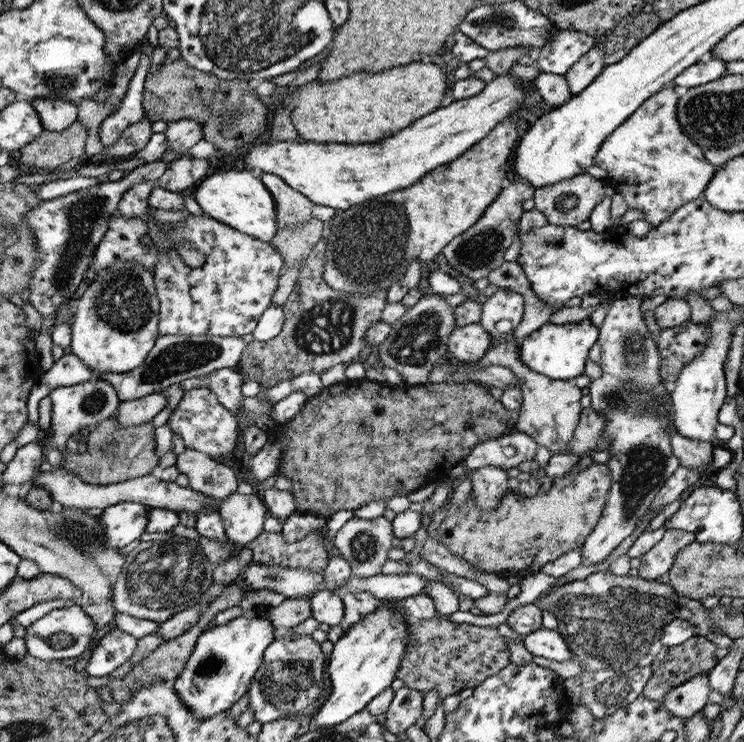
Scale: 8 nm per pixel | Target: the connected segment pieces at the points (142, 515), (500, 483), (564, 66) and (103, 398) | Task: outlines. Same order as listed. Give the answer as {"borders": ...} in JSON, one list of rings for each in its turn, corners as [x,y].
{"borders":[[[[122,502],[104,509],[104,514],[100,516],[101,524],[105,528],[105,543],[107,548],[122,548],[140,539],[144,534],[149,522],[150,506],[138,504],[136,502]]],[[[484,465],[471,470],[469,478],[472,480],[472,495],[477,506],[483,510],[493,510],[504,495],[511,490],[508,479],[512,473],[498,466]]],[[[557,30],[554,39],[549,39],[538,58],[540,70],[557,75],[566,75],[568,70],[596,43],[596,38],[580,32]]],[[[96,377],[72,386],[56,387],[50,390],[49,396],[52,399],[50,427],[53,431],[50,431],[49,441],[60,452],[66,450],[65,440],[70,436],[83,438],[98,423],[114,416],[114,410],[119,408],[121,402],[115,388],[108,381]]]]}

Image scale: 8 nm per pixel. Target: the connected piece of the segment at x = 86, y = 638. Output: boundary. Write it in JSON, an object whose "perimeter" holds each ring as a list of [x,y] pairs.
{"perimeter":[[[79,603],[51,610],[46,616],[32,622],[26,631],[24,639],[28,654],[45,661],[53,661],[80,657],[88,649],[93,651],[96,644],[92,641],[92,636],[96,635],[98,627],[88,612],[84,611],[82,603]]]}

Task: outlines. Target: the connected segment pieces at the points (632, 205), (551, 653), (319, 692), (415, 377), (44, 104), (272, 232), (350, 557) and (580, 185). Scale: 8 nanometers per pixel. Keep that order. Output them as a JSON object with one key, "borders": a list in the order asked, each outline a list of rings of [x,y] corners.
{"borders":[[[[668,84],[663,90],[660,90],[657,94],[654,94],[651,98],[648,98],[636,111],[634,111],[604,142],[600,145],[600,149],[596,152],[593,164],[604,169],[608,175],[608,183],[614,186],[615,192],[624,196],[624,200],[626,200],[626,204],[628,204],[628,208],[630,210],[640,210],[642,214],[644,214],[644,219],[651,226],[658,226],[658,224],[662,224],[664,220],[668,220],[680,206],[684,206],[684,204],[688,204],[688,202],[692,202],[692,200],[698,199],[700,194],[704,193],[706,190],[706,186],[708,186],[708,182],[714,178],[716,172],[719,170],[720,166],[715,166],[711,164],[708,160],[706,160],[704,156],[704,152],[698,144],[694,143],[692,139],[688,139],[686,137],[686,133],[682,131],[682,125],[680,125],[680,121],[678,121],[678,115],[676,115],[676,110],[678,107],[678,102],[680,98],[680,89],[676,88],[673,84]]],[[[542,627],[524,637],[524,645],[533,656],[542,656],[548,660],[566,664],[569,660],[576,658],[563,634],[556,629],[550,630]]],[[[292,627],[286,631],[281,631],[279,638],[263,653],[263,666],[259,668],[248,692],[248,709],[253,709],[254,720],[262,724],[290,716],[305,724],[332,692],[332,684],[329,684],[328,676],[324,676],[326,658],[321,644],[310,634],[296,636]]],[[[424,295],[415,306],[408,308],[400,319],[392,323],[392,332],[378,345],[376,355],[380,366],[394,368],[411,386],[428,383],[430,371],[448,358],[448,339],[455,328],[455,308],[445,302],[444,296]]],[[[61,99],[38,100],[32,105],[42,118],[43,130],[48,132],[62,132],[79,118],[77,106]]],[[[212,170],[190,191],[204,213],[256,239],[272,240],[276,236],[276,201],[260,177],[247,170]]],[[[382,515],[374,520],[352,518],[334,535],[333,542],[339,551],[339,556],[346,559],[352,566],[354,576],[368,578],[380,574],[384,563],[388,560],[388,553],[392,549],[393,525]]],[[[588,173],[544,186],[535,190],[533,199],[536,210],[545,214],[547,221],[553,225],[573,226],[586,222],[595,206],[598,206],[605,195],[607,182],[593,178]]]]}

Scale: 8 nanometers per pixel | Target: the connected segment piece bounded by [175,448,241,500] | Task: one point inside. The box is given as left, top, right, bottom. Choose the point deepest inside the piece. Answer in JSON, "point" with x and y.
{"point":[207,475]}

